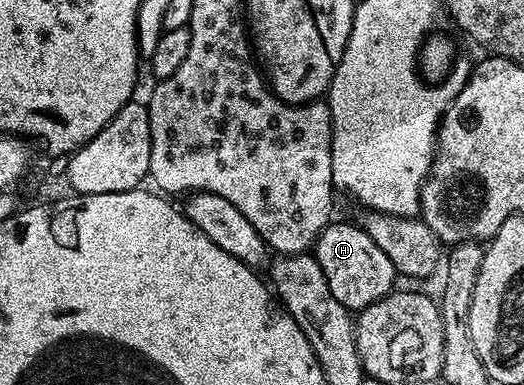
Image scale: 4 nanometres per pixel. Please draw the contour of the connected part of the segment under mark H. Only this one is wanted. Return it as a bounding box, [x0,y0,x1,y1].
[311,221,399,312]

